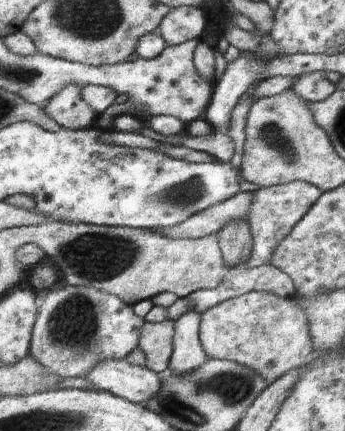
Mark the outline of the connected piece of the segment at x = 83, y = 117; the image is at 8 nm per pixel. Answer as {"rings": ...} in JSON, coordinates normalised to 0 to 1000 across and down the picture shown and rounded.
{"rings":[[[203,193],[154,218],[128,241],[125,258],[180,299],[267,295],[278,262],[235,225],[235,200]]]}

